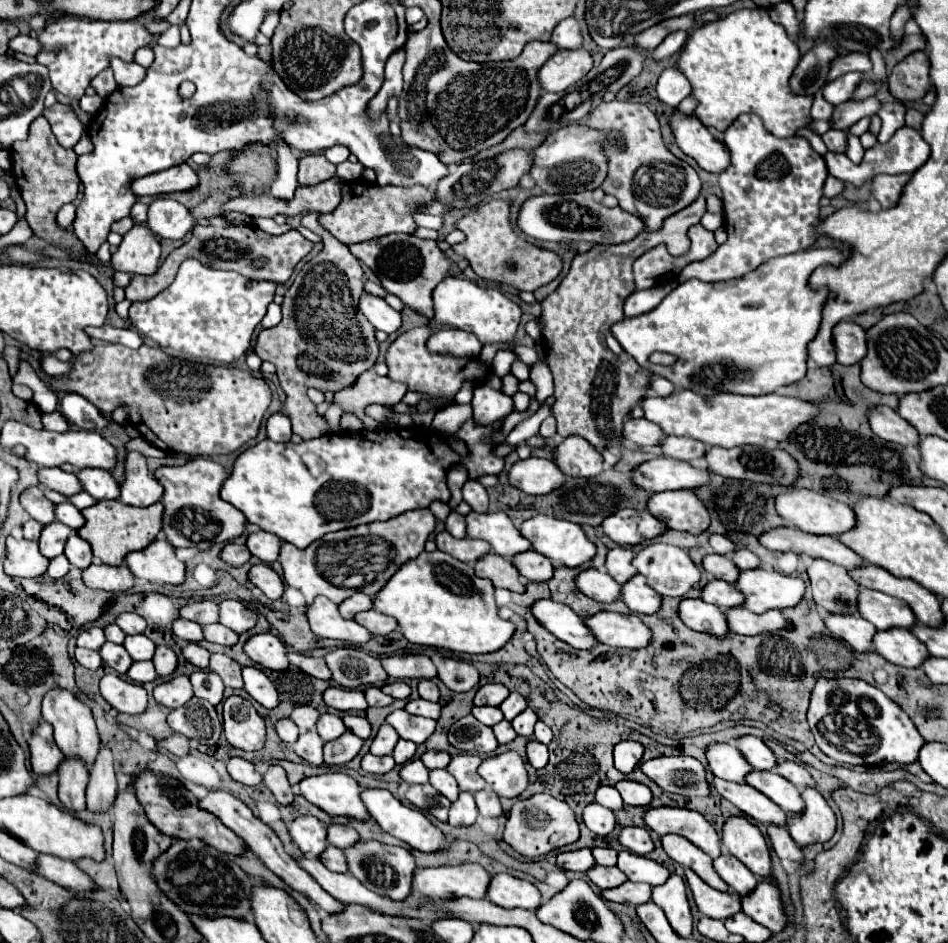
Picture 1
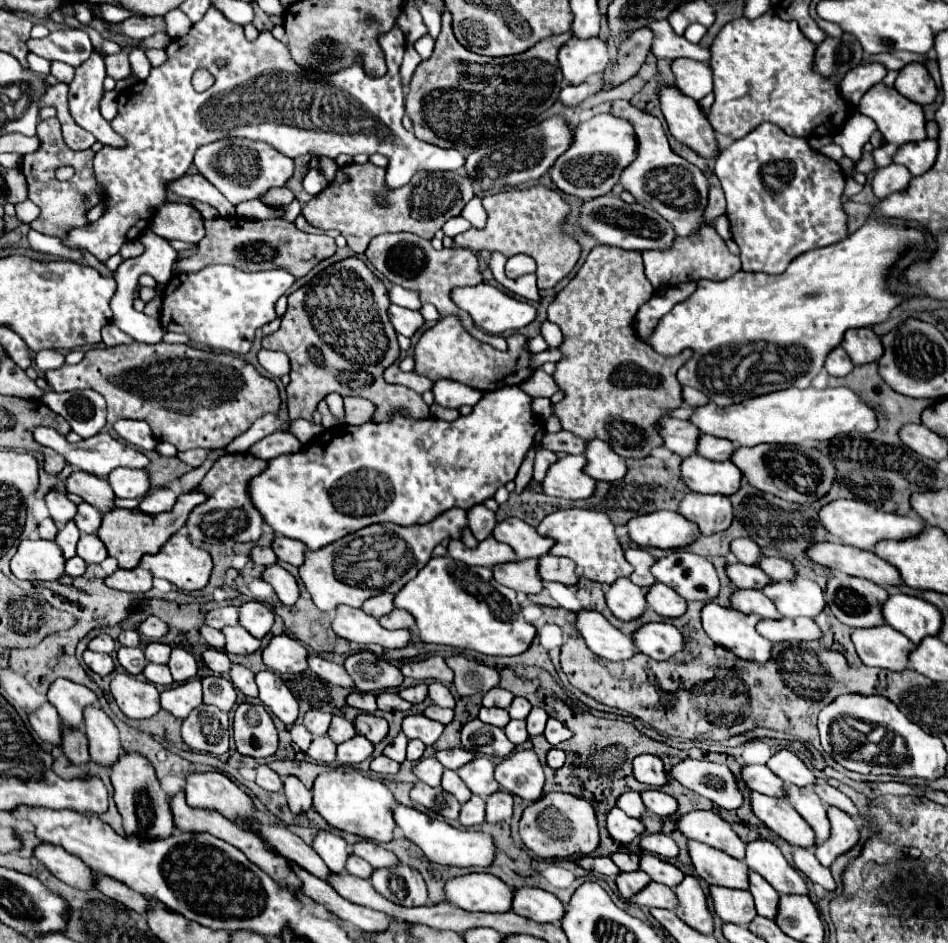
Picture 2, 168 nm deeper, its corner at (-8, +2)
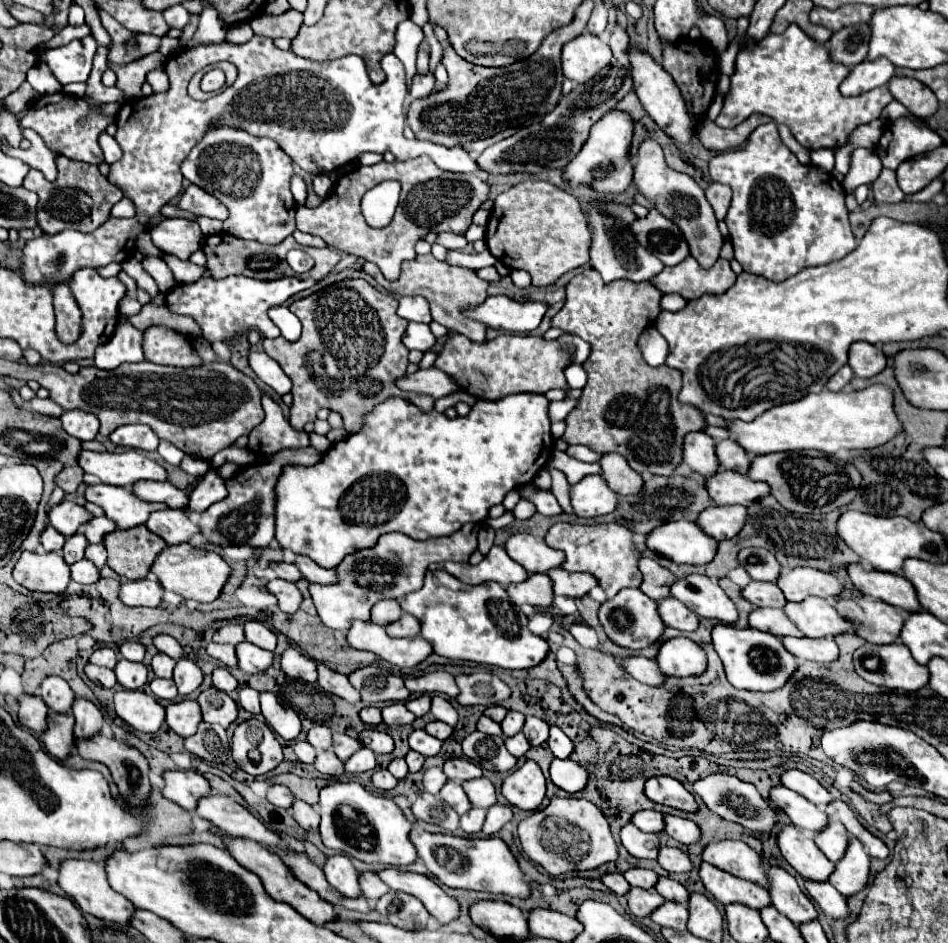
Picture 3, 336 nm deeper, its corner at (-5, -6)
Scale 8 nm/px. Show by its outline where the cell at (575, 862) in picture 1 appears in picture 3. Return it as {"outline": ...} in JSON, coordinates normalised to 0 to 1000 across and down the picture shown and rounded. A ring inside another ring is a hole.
{"outline":[[[639,927],[639,929],[635,929],[635,935],[637,935],[648,948],[654,948],[654,950],[662,948],[662,944],[665,944],[665,937],[658,933],[656,927]]]}

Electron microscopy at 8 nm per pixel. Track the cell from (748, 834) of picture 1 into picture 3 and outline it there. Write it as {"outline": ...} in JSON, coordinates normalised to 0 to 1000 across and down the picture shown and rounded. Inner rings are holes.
{"outline":[[[814,918],[810,925],[812,933],[812,952],[816,963],[833,973],[838,980],[850,980],[863,973],[863,967],[857,954],[844,944],[840,931],[825,920]]]}

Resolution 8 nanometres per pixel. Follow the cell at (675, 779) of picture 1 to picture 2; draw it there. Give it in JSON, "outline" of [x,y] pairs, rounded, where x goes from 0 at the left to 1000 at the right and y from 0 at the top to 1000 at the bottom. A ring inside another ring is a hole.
{"outline":[[[718,806],[708,814],[708,823],[725,838],[754,850],[761,857],[773,859],[784,853],[784,842],[775,834],[775,825],[765,810],[748,806]]]}

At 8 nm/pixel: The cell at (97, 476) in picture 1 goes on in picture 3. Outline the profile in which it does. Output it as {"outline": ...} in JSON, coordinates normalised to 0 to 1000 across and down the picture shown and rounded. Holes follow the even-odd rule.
{"outline":[[[146,511],[137,520],[156,532],[173,532],[177,539],[186,541],[198,539],[198,522],[186,517],[179,511]]]}

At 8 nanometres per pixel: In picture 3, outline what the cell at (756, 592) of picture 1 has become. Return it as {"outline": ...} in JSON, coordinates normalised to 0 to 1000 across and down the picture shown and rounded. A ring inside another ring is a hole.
{"outline":[[[857,632],[844,641],[831,638],[827,643],[827,649],[852,677],[880,677],[884,672],[903,670],[903,660],[886,653],[880,641],[869,634]]]}

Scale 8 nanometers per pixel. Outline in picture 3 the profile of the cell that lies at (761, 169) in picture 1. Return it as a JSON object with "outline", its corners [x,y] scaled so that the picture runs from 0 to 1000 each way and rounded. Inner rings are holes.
{"outline":[[[816,129],[800,134],[785,157],[753,165],[749,188],[772,199],[766,238],[785,288],[825,299],[850,282],[886,276],[903,263],[888,197],[878,185],[846,176],[825,153]]]}

